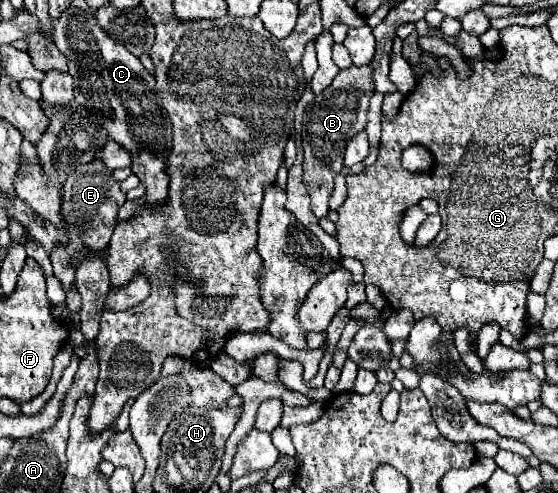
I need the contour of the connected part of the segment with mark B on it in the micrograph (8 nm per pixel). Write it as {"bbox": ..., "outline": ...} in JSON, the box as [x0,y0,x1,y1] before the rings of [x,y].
{"bbox":[303,66,375,219],"outline":[[[349,66],[341,70],[331,86],[323,90],[319,96],[313,98],[311,104],[307,104],[303,114],[303,184],[311,196],[311,210],[320,219],[326,217],[330,211],[329,198],[333,190],[333,180],[343,168],[343,146],[365,128],[367,124],[367,108],[369,100],[375,94],[375,82],[371,76],[371,66]]]}

